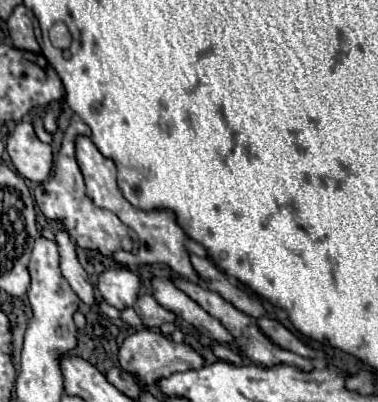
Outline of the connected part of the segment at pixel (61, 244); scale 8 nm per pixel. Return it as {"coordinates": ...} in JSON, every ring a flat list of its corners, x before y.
{"coordinates":[[57,230,55,232,55,242,57,242,57,250,59,250,59,268,61,274,65,276,65,280,69,282,69,286,73,290,83,290,83,302,89,306,95,306,95,294,89,292,93,290,85,268,81,266,79,258,77,258,77,250,75,244,71,240,71,236,67,234,67,230]]}

